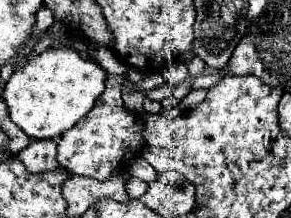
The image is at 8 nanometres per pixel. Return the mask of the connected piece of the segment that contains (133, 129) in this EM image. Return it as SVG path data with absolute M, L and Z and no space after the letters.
M107 75L107 89L97 99L95 107L81 117L75 127L67 129L61 135L61 141L57 145L57 163L61 163L63 169L67 169L73 175L85 175L93 177L97 181L105 181L111 177L113 169L119 167L121 161L133 159L139 155L139 143L145 145L143 135L143 119L131 111L125 109L121 99L121 81L119 75Z

